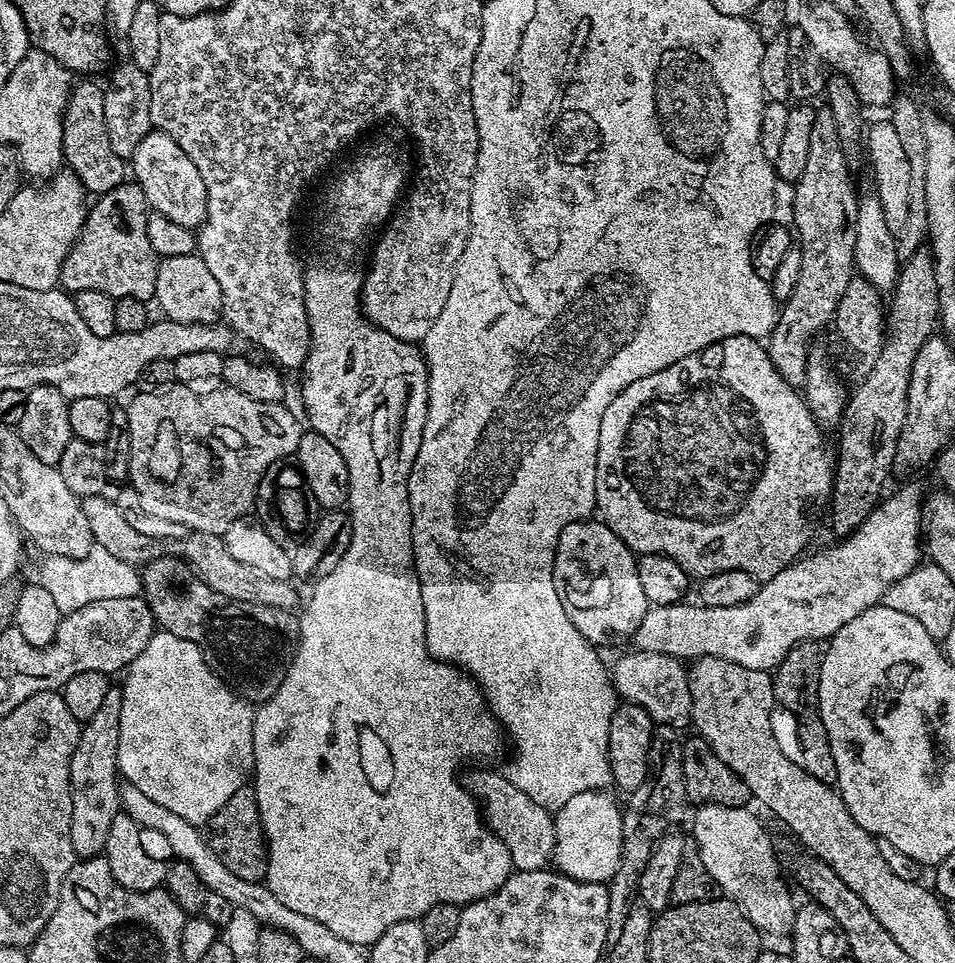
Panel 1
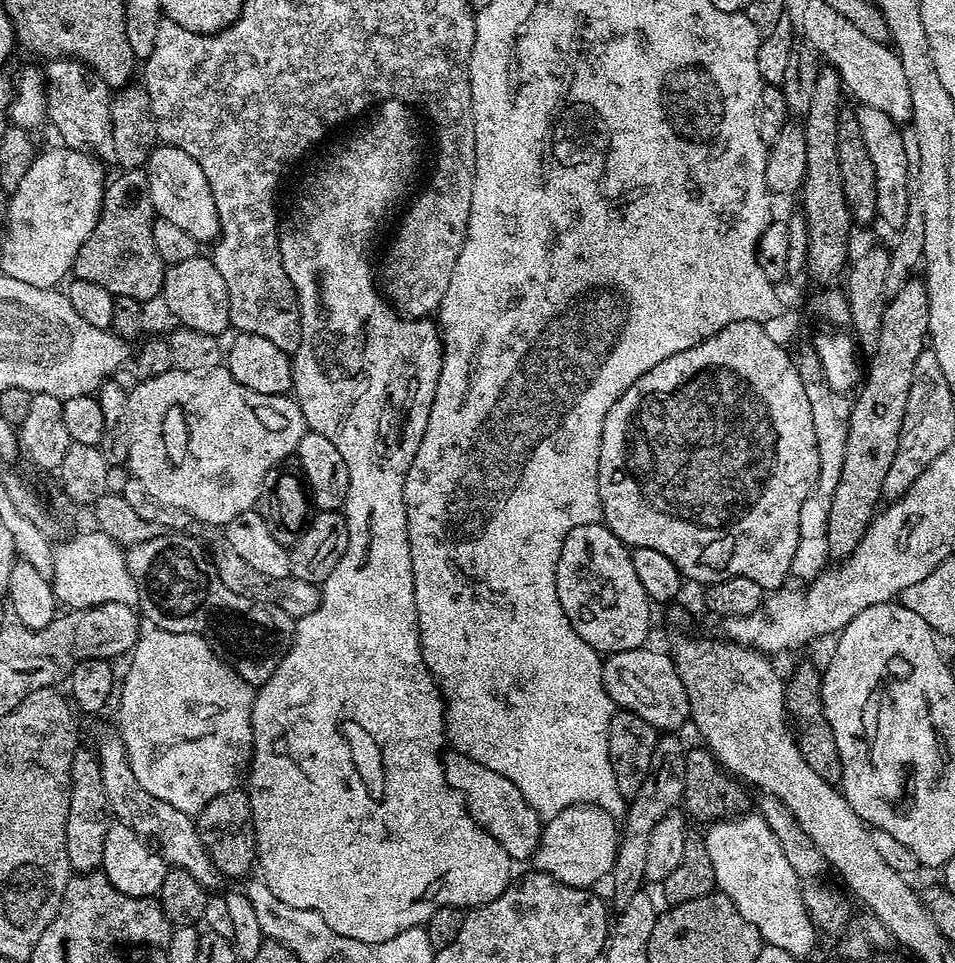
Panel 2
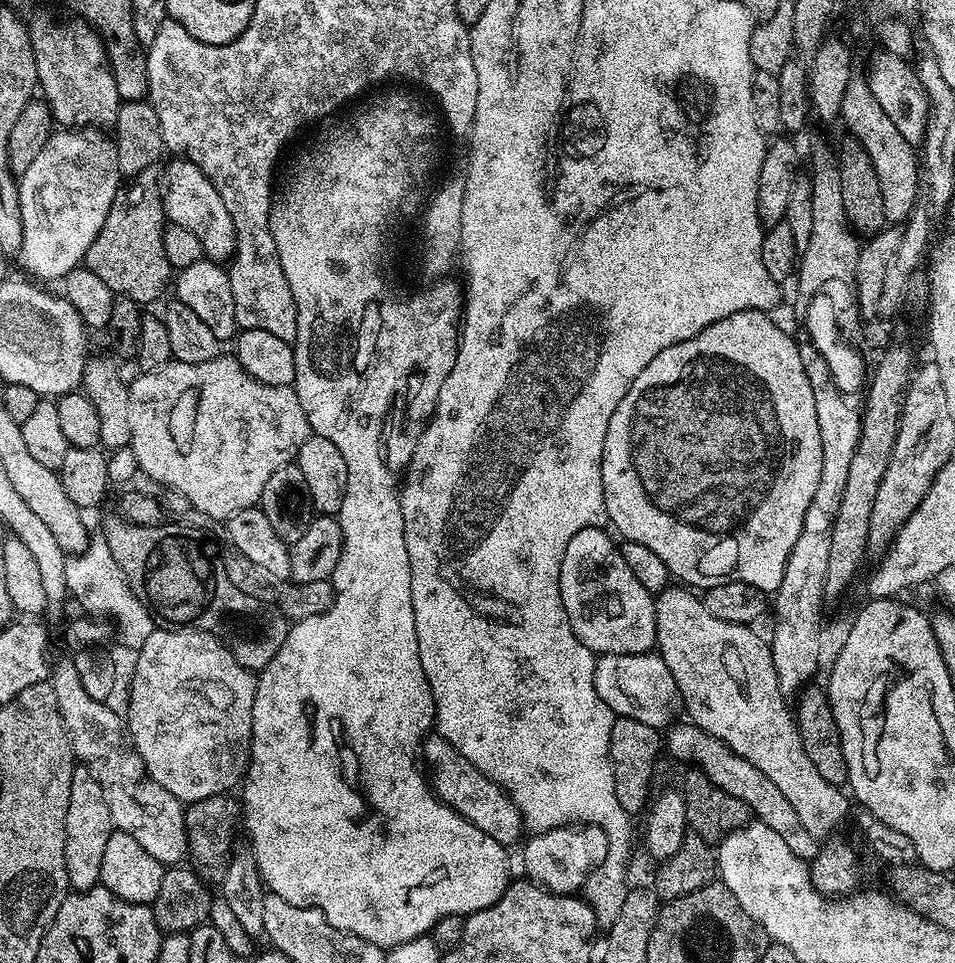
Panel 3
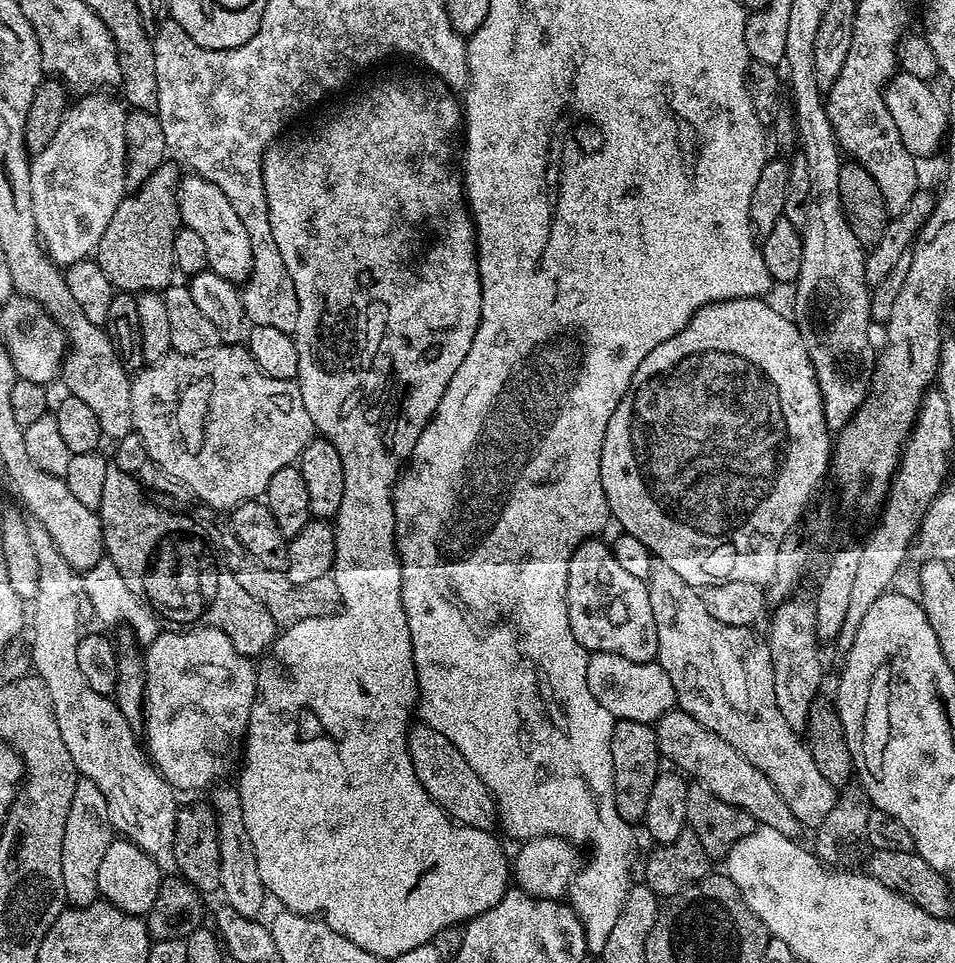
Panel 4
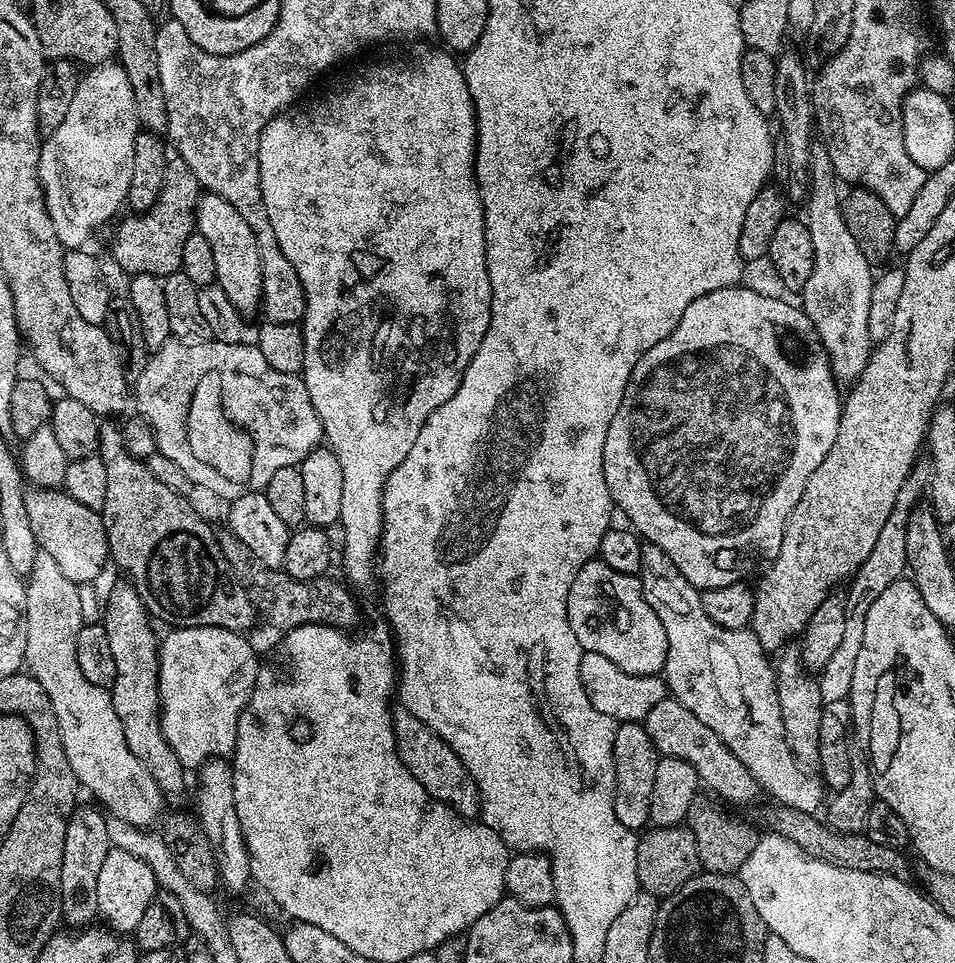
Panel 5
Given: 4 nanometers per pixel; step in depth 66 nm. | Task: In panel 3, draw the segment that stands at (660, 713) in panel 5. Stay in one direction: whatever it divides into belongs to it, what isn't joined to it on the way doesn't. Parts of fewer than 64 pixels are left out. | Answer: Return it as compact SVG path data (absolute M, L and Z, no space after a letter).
M691 722L680 723L673 723L667 729L666 752L668 750L676 760L689 760L692 763L689 765L695 766L699 771L708 775L710 782L714 782L720 790L726 790L728 794L734 794L734 798L746 802L750 806L753 817L759 823L770 826L770 830L782 834L782 842L786 842L786 846L794 854L798 854L800 860L805 862L815 860L816 855L820 852L821 841L814 834L810 834L806 826L802 826L794 806L790 806L782 790L778 790L778 786L774 786L774 782L770 782L770 778L766 778L762 770L750 766L750 762L734 754L734 750L730 750L730 746L726 746L718 738L706 734Z

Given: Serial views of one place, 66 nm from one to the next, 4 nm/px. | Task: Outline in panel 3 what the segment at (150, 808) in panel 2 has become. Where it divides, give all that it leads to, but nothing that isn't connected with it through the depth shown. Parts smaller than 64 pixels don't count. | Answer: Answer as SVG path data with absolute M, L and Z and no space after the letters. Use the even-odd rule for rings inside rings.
M71 659L53 667L50 683L58 698L58 710L64 719L68 737L72 743L72 755L81 765L87 765L105 794L106 804L112 815L113 825L119 831L135 838L142 850L165 866L176 866L188 855L185 805L170 790L162 790L158 782L148 777L142 758L132 745L126 720L111 707L111 703L90 698L86 694L78 670ZM181 859L181 860L180 860Z

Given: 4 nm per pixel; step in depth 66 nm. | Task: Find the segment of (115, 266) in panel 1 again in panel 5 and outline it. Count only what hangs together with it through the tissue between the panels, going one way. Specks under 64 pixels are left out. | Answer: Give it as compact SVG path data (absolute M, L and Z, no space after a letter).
M173 155L166 166L162 190L146 211L128 214L112 236L112 256L122 271L129 277L150 274L161 278L180 271L182 245L196 226L196 204L200 201L202 189L198 178L186 166L186 162Z

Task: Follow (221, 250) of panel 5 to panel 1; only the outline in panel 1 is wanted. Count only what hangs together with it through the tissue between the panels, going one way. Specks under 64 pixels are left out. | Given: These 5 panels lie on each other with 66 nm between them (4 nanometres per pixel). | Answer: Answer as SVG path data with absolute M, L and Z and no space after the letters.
M150 131L142 142L138 142L138 150L134 150L130 161L130 172L134 175L134 183L146 194L146 202L151 211L166 214L166 218L178 222L182 226L196 230L206 218L206 182L202 182L202 174L198 174L198 166L190 162L186 150L174 142L164 132Z

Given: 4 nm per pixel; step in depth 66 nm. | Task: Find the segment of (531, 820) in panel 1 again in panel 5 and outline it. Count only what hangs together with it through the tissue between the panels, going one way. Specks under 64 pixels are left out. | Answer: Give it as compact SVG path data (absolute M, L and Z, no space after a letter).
M403 706L393 707L392 725L398 758L404 763L406 770L410 770L410 774L418 778L418 782L422 782L424 789L435 800L452 808L458 815L465 818L479 817L480 791L474 778L470 778L466 766L462 766L458 754L454 754L454 750L450 750L450 746L442 742L438 734L431 732L426 722L418 722L418 718L414 718L414 714L410 714L410 710Z

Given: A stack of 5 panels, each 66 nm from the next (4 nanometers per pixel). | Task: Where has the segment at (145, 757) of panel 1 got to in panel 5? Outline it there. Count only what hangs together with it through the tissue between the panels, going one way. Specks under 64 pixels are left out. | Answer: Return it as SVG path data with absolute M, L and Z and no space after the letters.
M176 626L169 632L172 633L165 640L163 637L158 644L160 649L160 726L162 734L170 746L170 750L178 756L178 762L181 766L185 770L196 770L199 769L201 764L206 763L207 760L231 757L233 750L236 749L238 718L240 717L241 710L248 705L248 695L251 694L252 687L256 681L258 659L256 660L256 652L252 649L251 642L247 640L249 637L239 632L231 632L218 626L198 626L197 628Z

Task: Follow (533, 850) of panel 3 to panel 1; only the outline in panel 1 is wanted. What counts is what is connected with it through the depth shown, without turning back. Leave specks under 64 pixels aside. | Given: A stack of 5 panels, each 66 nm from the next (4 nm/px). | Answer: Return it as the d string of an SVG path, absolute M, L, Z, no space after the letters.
M586 790L582 794L574 794L570 802L566 802L554 812L554 834L556 835L556 852L551 858L555 871L582 882L603 884L611 880L614 870L618 870L618 862L622 858L622 822L624 814L621 801L611 796L611 791Z

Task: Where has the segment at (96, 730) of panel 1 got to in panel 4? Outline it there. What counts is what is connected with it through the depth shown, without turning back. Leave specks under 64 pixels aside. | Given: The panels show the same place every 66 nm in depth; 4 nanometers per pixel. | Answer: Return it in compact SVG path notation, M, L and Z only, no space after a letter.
M79 777L75 784L74 799L66 818L66 829L62 838L62 884L65 901L81 908L90 905L99 897L98 871L106 847L114 839L112 820L106 806L105 795L89 779Z

